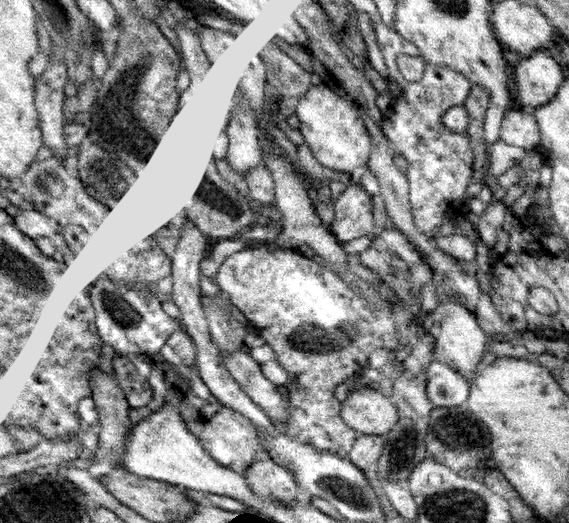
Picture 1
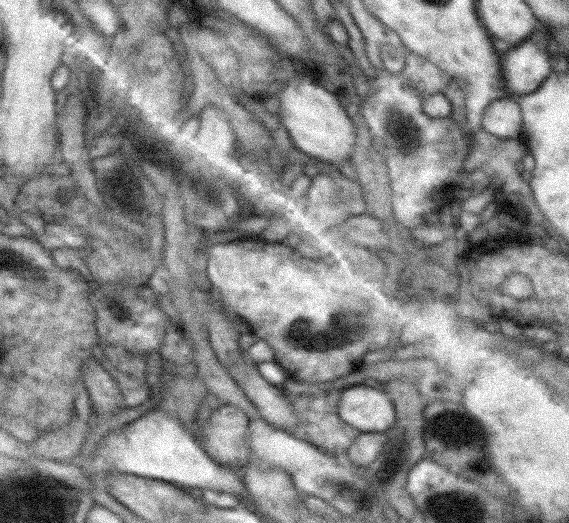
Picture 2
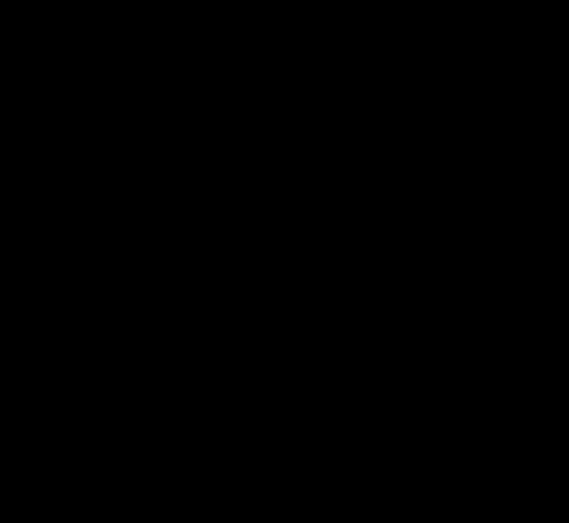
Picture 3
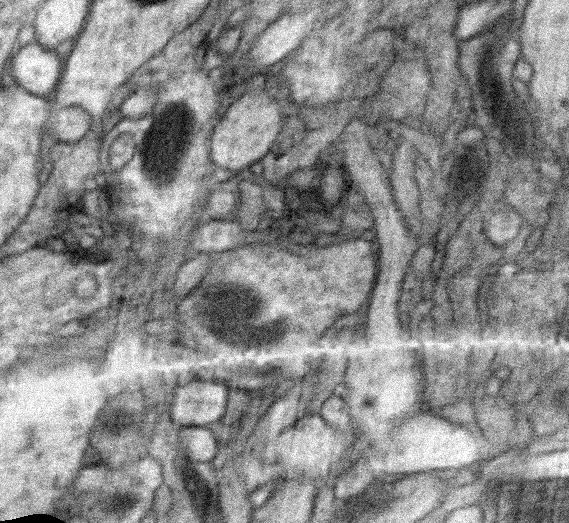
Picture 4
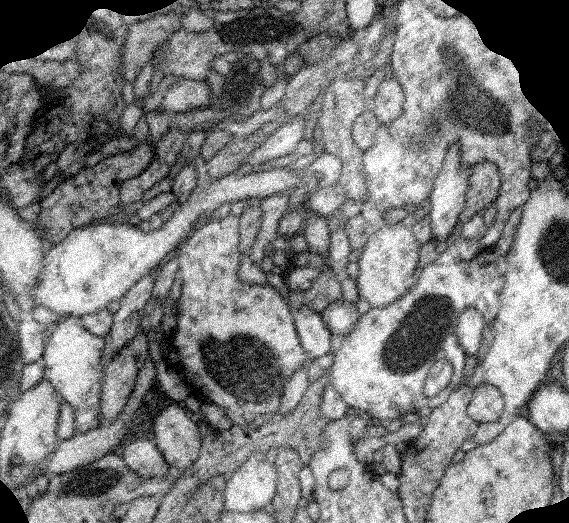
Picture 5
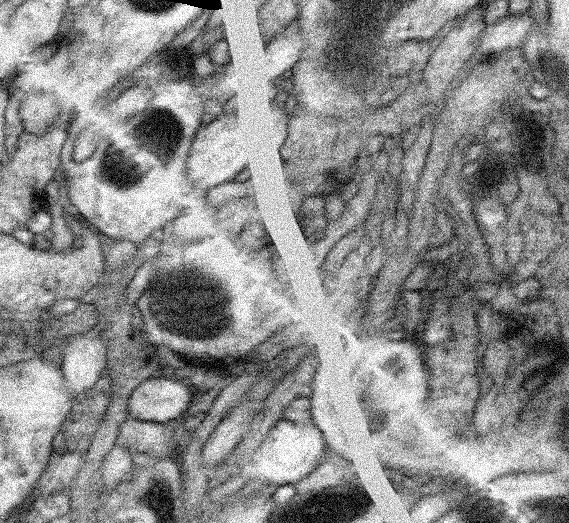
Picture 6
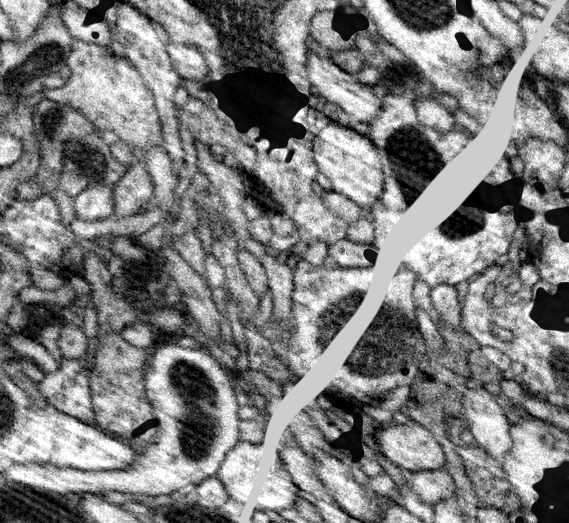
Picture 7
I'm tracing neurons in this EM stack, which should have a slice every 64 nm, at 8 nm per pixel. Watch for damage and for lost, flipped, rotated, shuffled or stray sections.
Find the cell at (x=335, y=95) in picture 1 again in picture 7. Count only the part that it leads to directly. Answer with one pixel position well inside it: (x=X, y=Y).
(x=350, y=162)

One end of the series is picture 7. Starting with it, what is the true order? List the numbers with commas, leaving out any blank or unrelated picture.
7, 6, 5, 4, 2, 1

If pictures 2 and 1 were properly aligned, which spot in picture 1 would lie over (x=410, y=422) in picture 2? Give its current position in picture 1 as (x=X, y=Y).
(x=413, y=424)

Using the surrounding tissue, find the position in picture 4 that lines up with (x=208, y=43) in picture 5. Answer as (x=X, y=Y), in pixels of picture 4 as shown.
(x=526, y=170)

